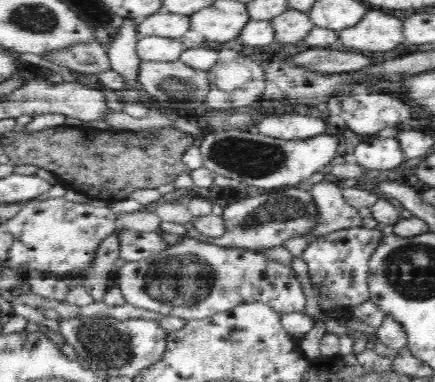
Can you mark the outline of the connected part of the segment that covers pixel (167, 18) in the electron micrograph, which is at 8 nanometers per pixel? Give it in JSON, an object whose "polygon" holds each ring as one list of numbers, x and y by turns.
{"polygon":[[156,12,136,20,139,27,139,39,145,36,161,36,166,38,183,38,190,29,190,17,183,14]]}

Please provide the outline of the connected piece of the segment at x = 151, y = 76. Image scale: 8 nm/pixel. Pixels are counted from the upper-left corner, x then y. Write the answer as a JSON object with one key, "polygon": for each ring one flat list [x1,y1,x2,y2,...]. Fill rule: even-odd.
{"polygon":[[180,59,174,62,162,61,141,61,139,66,139,83,142,88,150,93,152,99,174,102,204,102,206,101,208,90,208,73,202,70,194,70,191,66,186,66]]}

